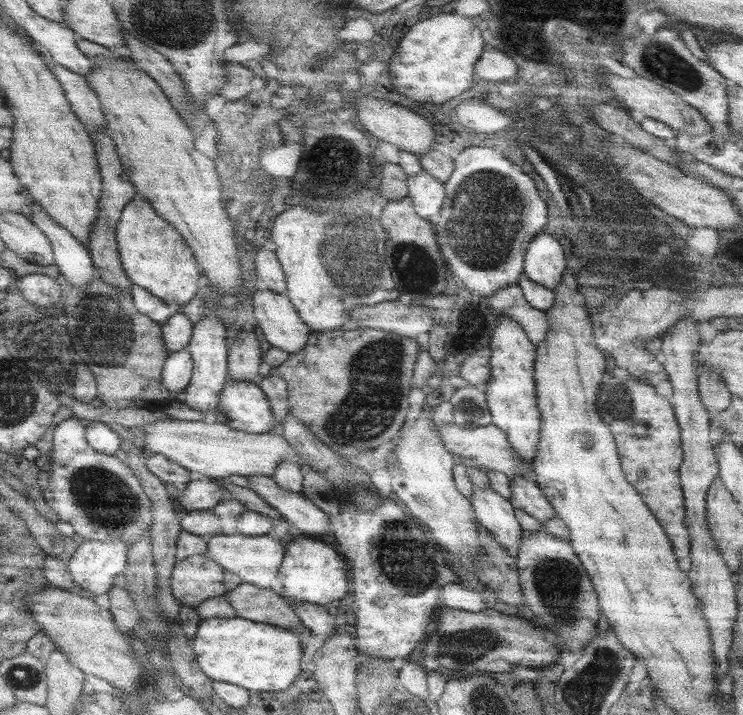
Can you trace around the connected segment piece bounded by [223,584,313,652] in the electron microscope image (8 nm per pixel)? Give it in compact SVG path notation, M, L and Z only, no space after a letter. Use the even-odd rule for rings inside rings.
M247 584L231 586L231 588L227 588L227 592L223 596L229 602L229 606L233 608L235 618L291 630L301 638L303 650L305 652L311 650L313 634L309 632L307 626L303 626L299 622L293 606L285 598L273 594L271 590L261 590L261 588L247 586Z

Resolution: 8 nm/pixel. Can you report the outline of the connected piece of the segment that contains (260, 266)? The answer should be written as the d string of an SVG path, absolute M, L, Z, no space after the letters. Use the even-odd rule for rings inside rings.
M261 248L255 254L255 288L257 292L285 294L285 274L273 250Z

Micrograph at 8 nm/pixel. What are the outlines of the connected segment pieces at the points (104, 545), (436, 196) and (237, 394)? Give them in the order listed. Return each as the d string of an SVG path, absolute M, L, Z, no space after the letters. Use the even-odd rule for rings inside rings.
M123 538L79 540L67 564L73 582L95 596L107 594L113 588L113 578L127 570L127 550Z
M419 172L407 178L407 192L407 198L411 198L413 202L415 214L425 218L427 222L435 222L445 200L443 182L435 180L427 172Z
M251 382L225 384L213 420L245 434L267 434L277 424L265 392Z

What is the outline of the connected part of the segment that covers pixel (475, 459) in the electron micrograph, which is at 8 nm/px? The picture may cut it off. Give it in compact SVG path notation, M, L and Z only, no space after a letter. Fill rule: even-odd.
M435 424L437 430L437 440L443 446L443 450L447 450L447 454L451 454L453 458L463 460L465 464L473 464L477 468L487 468L493 472L503 472L509 478L515 478L521 474L521 462L515 458L515 454L511 454L511 448L507 446L505 434L501 430L497 430L495 426L477 426L477 428L463 428L457 424Z

